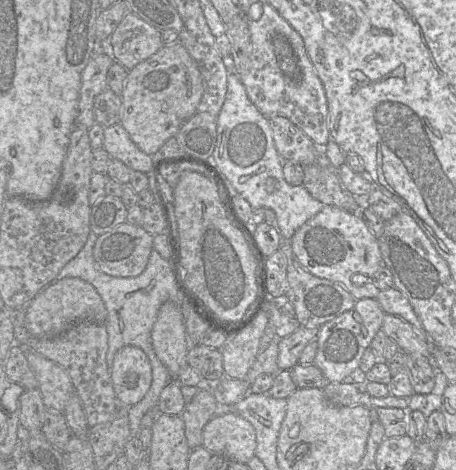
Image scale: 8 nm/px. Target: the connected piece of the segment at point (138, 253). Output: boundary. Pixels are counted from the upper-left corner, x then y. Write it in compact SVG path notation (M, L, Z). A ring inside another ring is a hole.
M127 221L98 236L93 256L98 268L115 277L136 277L146 268L153 237Z

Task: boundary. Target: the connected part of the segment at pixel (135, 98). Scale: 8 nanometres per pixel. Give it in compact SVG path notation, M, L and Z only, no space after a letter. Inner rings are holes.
M179 42L164 44L128 75L121 94L121 119L131 140L146 154L155 154L196 112L203 95L198 65Z

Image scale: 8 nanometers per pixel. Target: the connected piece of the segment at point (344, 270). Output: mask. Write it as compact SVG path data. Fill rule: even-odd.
M324 205L322 210L304 223L292 236L291 245L300 264L311 274L340 283L356 299L377 298L380 290L375 285L375 274L384 265L378 238L368 229L358 213Z

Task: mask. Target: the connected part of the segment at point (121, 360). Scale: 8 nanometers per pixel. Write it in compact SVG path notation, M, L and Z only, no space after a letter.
M132 345L120 348L113 360L111 380L122 407L140 402L152 383L152 367L146 353Z

